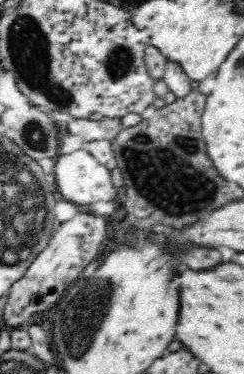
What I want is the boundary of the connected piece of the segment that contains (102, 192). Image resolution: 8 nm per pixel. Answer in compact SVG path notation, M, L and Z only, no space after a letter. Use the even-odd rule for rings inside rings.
M82 147L69 154L60 154L56 162L55 172L53 173L56 177L57 192L59 196L75 203L79 208L98 201L113 201L119 196L119 188L113 182L111 168L95 158L91 151Z

